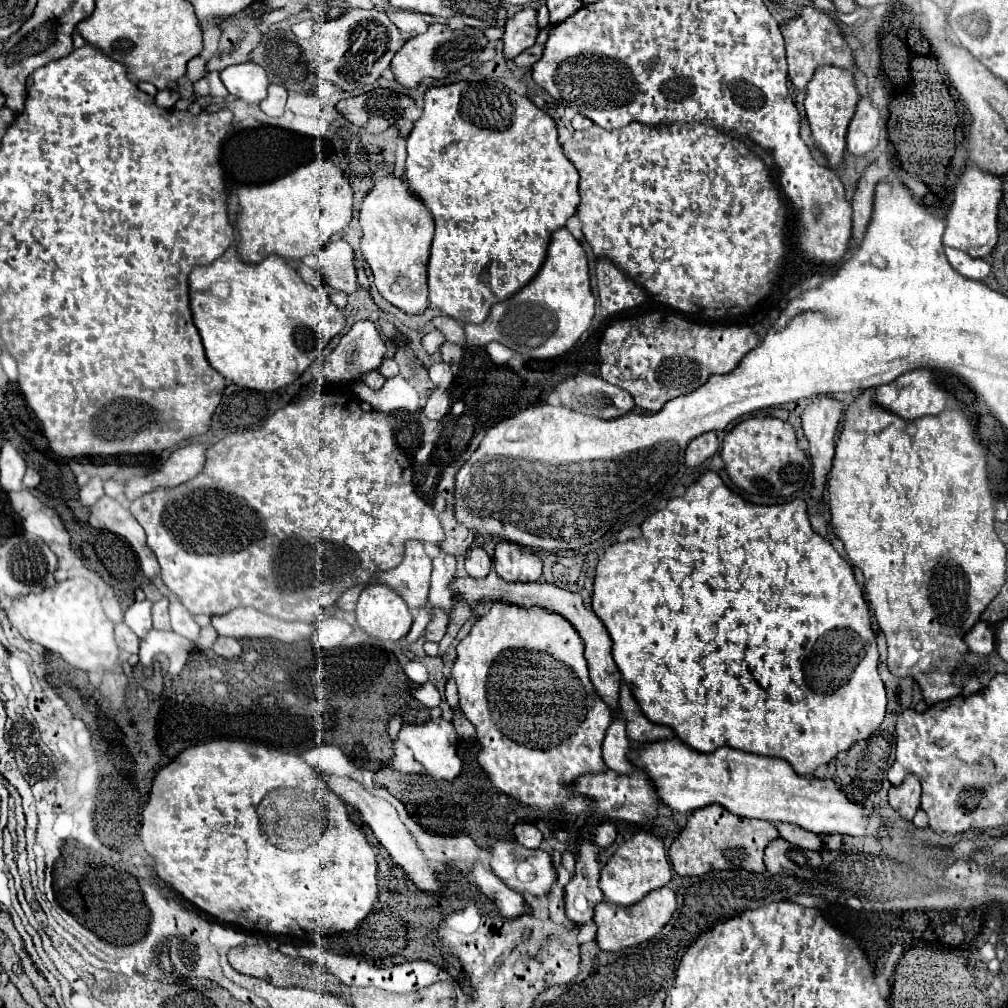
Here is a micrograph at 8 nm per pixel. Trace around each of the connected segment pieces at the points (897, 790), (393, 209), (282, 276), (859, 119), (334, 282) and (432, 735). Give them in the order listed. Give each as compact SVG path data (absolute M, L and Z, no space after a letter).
M908 774L900 786L890 786L888 804L904 820L912 820L920 806L920 780L914 774Z
M380 162L372 172L372 190L366 194L358 220L362 226L360 250L374 272L378 292L408 314L422 314L428 308L426 266L434 238L434 218L426 204L410 190L404 176L396 176L392 166Z
M236 244L212 264L194 266L188 276L188 286L194 326L202 336L210 366L240 388L272 392L292 384L318 358L318 350L322 350L346 322L342 312L330 302L326 290L306 284L284 258L270 254L260 264L248 264L240 258Z
M860 98L854 118L848 126L846 150L854 156L864 156L878 146L880 138L880 114L870 104L870 100Z
M336 240L336 242L326 244L316 254L316 268L314 270L322 276L324 284L336 292L352 294L358 290L354 250L344 240Z
M438 718L438 720L428 720L422 726L404 726L398 734L398 740L414 752L414 758L424 766L426 774L430 774L434 780L452 782L460 776L462 760L458 758L458 752L456 752L456 730L452 722Z

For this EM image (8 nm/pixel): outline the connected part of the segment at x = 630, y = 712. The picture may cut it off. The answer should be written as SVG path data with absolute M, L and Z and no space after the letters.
M622 684L622 690L620 690L620 712L626 718L626 734L628 734L628 738L638 742L638 744L676 738L672 728L662 726L662 724L654 724L642 714L638 702L632 698L632 692L628 690L626 684Z

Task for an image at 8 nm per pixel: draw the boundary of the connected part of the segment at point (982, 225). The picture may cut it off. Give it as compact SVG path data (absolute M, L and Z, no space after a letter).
M970 166L964 170L956 192L954 192L954 202L948 210L946 218L946 230L944 230L944 246L956 248L966 252L972 258L986 258L998 240L998 202L1002 198L1002 180L998 176L992 176L988 172L982 172L976 166Z

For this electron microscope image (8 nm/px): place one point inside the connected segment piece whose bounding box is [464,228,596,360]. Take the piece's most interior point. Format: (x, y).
(554, 308)

